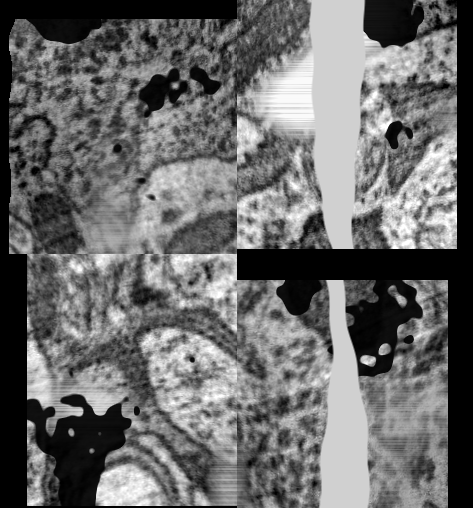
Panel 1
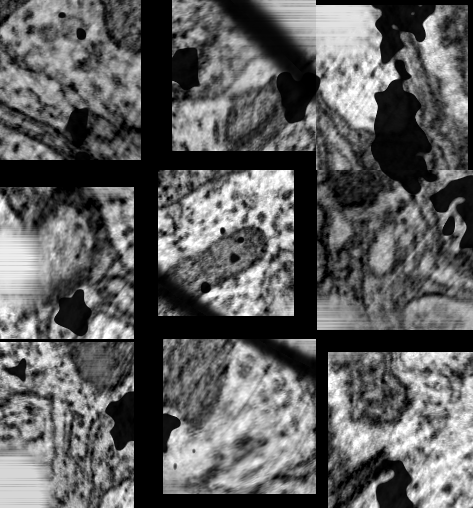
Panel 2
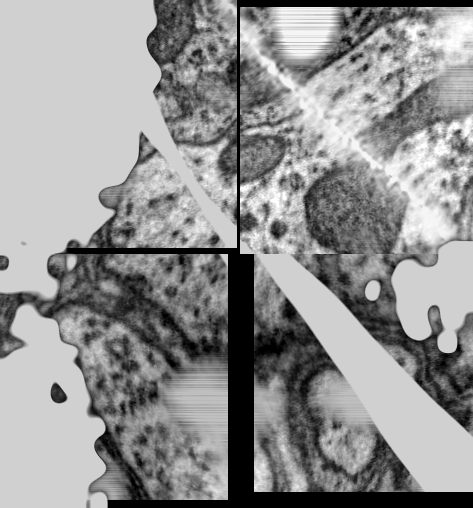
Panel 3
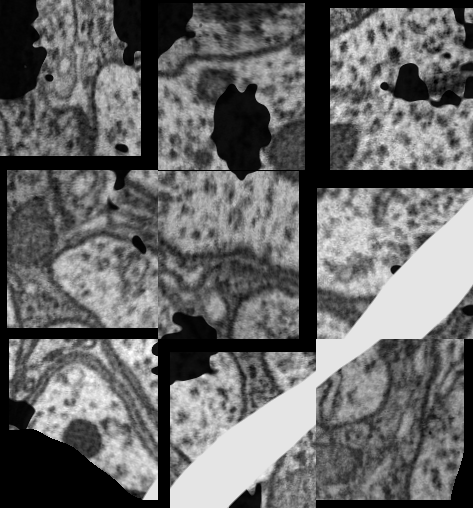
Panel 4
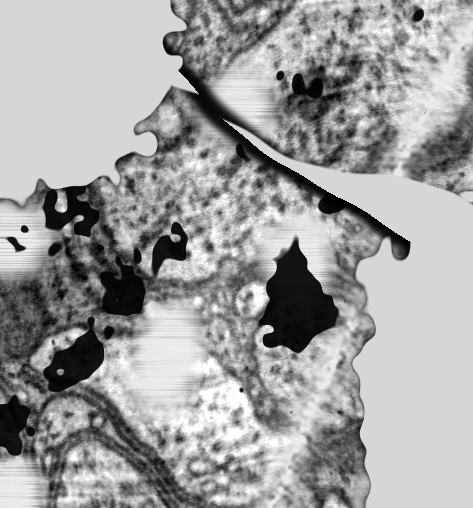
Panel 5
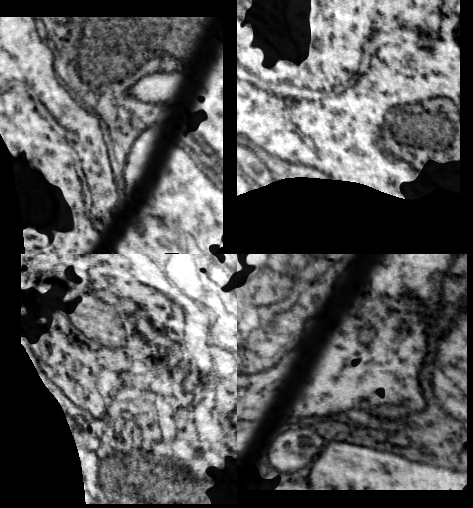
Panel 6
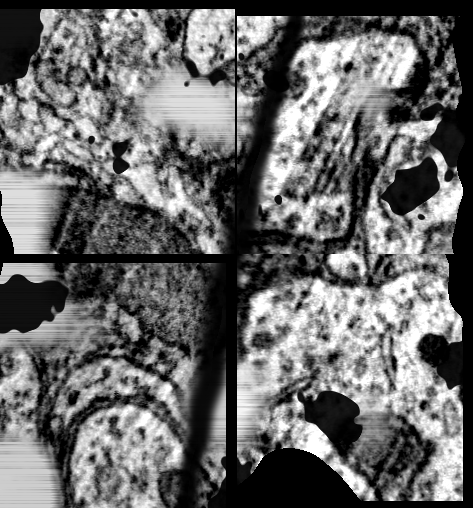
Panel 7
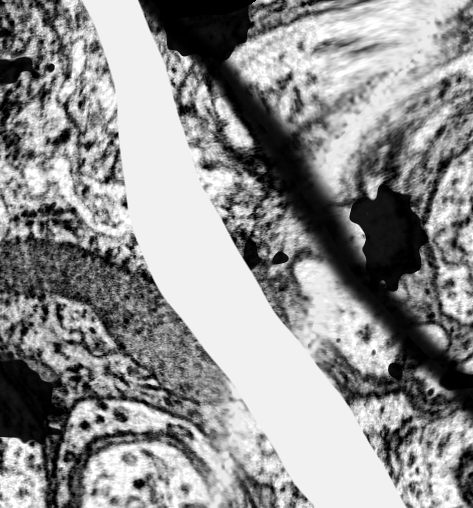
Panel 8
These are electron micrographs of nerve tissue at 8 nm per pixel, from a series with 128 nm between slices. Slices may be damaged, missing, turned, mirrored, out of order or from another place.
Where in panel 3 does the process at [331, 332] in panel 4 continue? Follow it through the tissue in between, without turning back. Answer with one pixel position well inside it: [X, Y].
[354, 444]

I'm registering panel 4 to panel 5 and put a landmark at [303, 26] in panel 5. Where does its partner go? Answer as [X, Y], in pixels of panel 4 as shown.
[386, 33]

